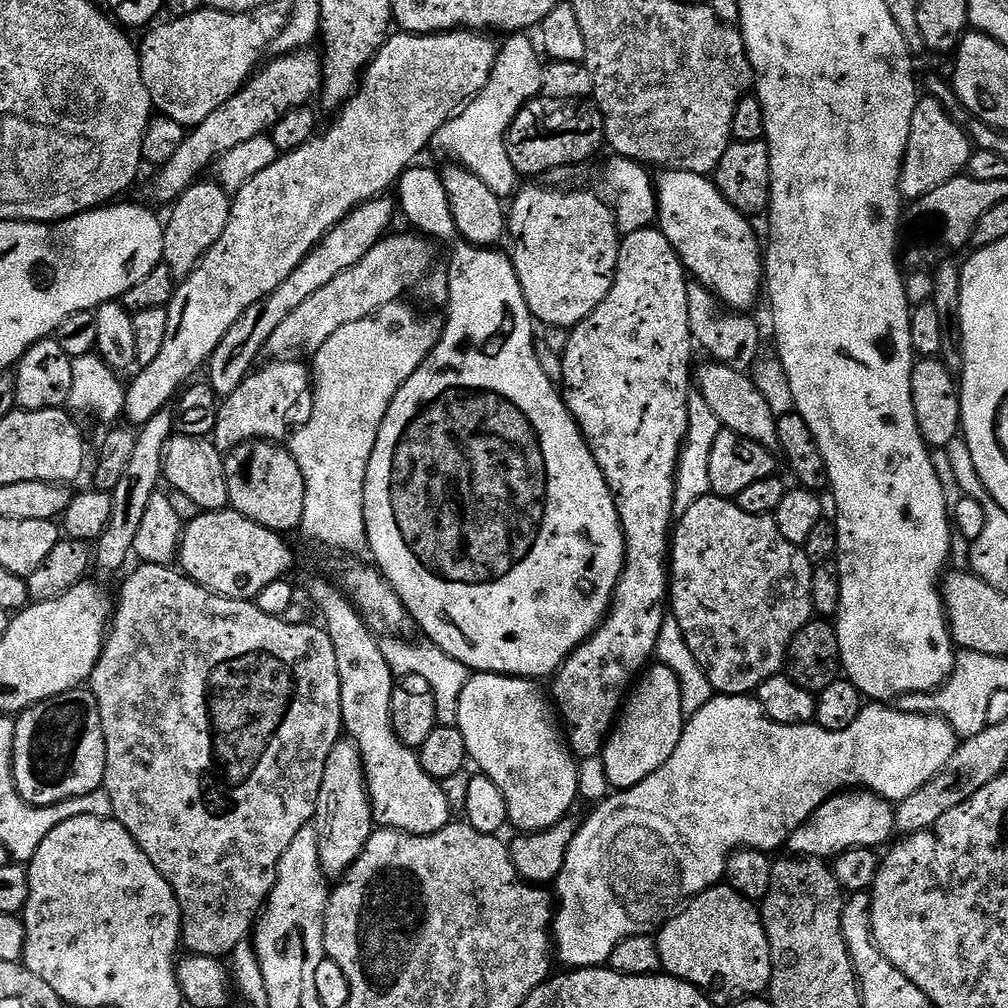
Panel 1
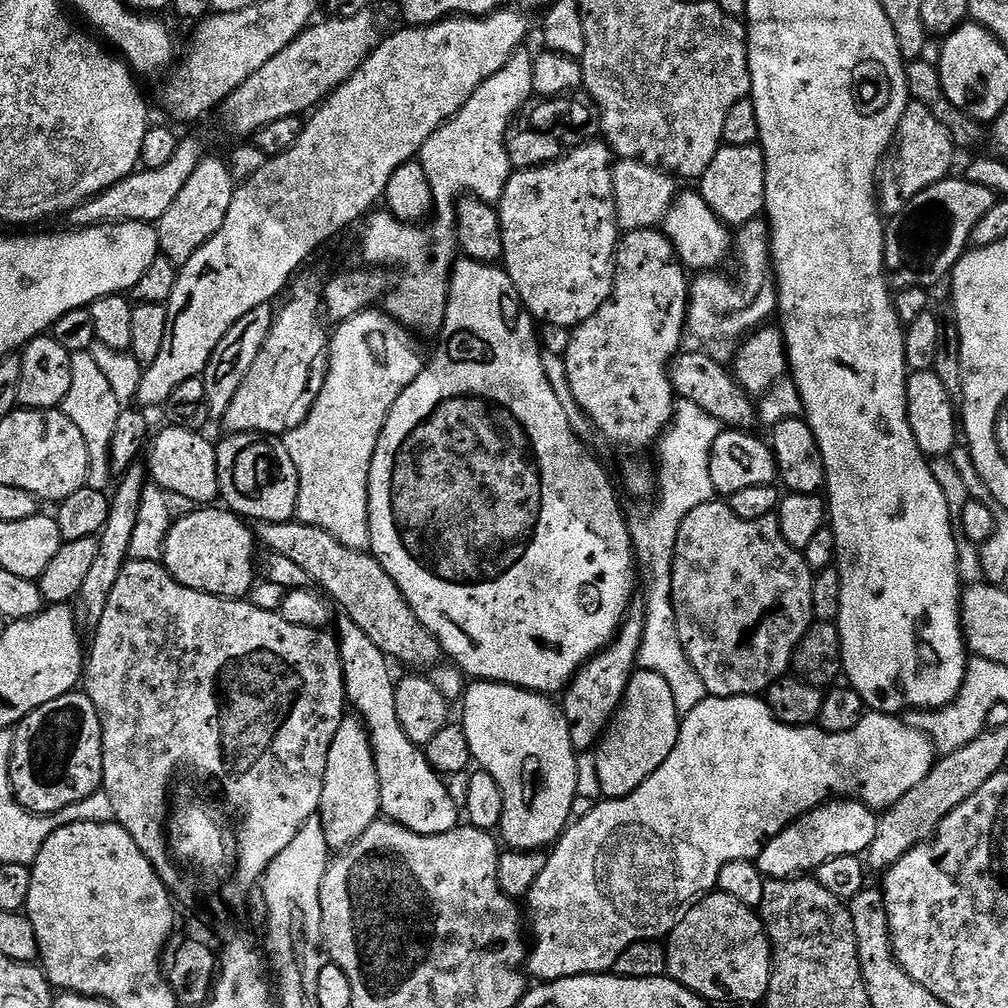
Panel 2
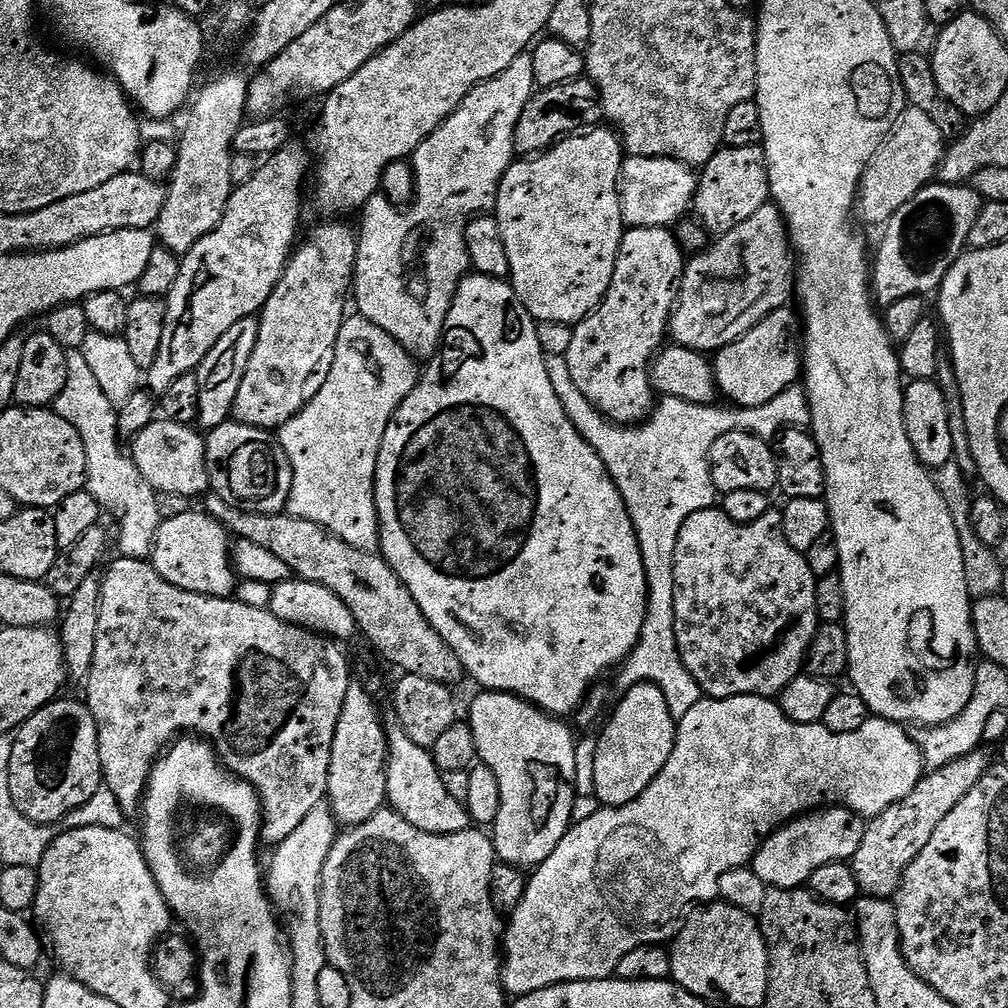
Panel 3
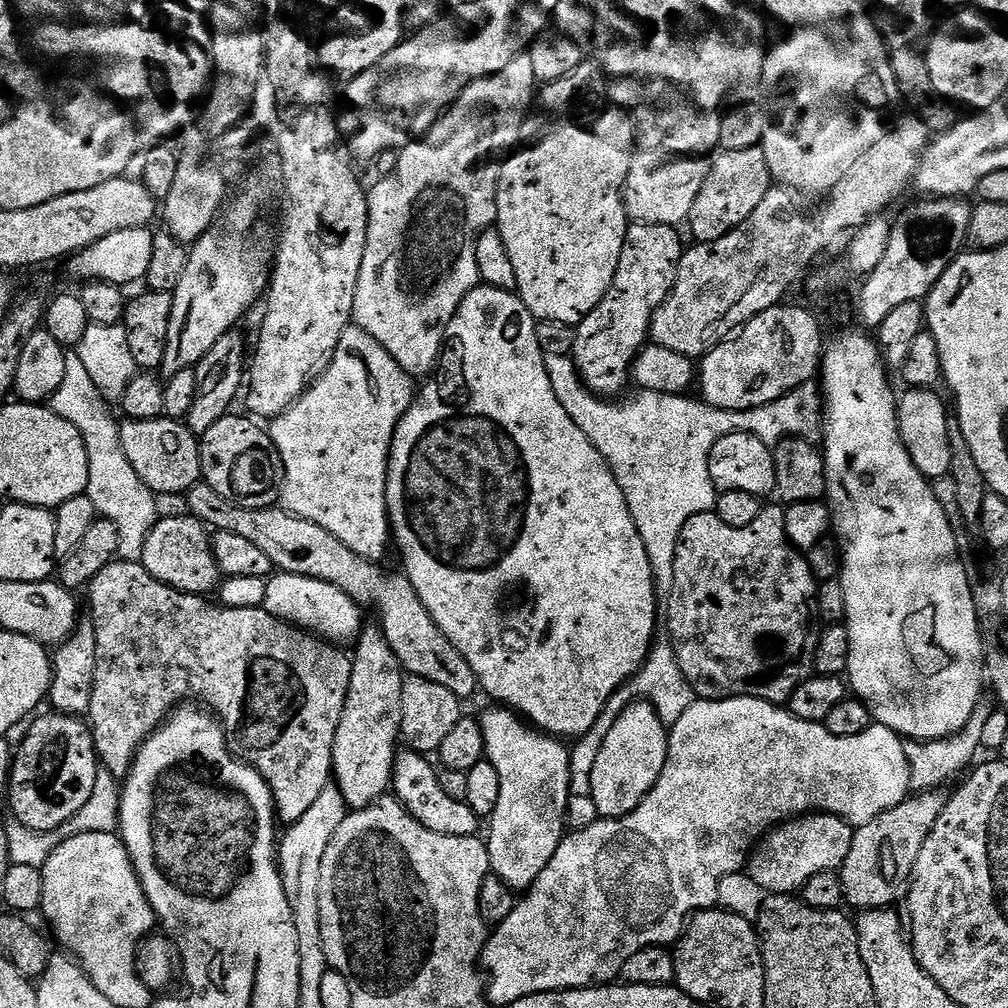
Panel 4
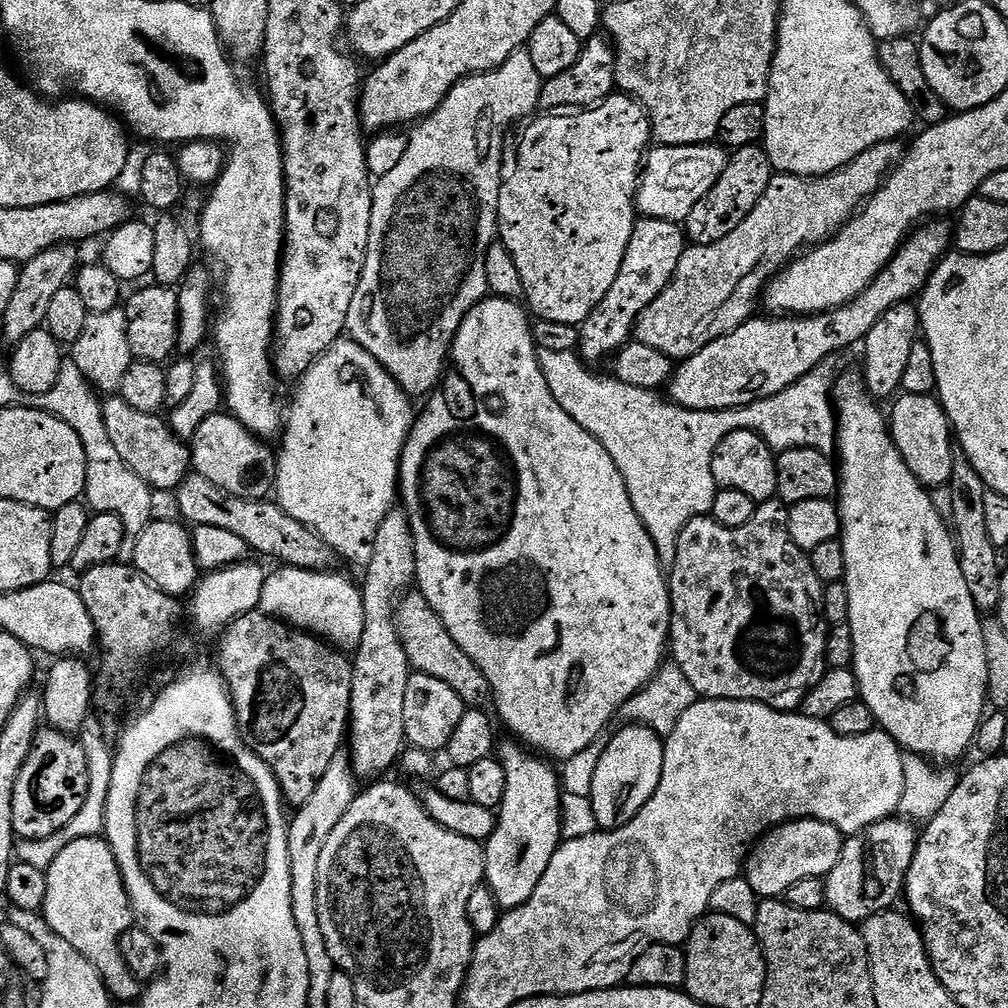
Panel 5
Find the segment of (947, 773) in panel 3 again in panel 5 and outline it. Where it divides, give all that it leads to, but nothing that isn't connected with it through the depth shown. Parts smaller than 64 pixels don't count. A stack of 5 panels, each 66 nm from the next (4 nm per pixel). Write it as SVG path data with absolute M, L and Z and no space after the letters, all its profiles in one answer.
M889 818L863 828L856 835L847 837L842 846L842 854L838 862L834 862L834 870L830 870L824 880L827 907L838 914L846 922L857 926L863 925L874 914L886 912L897 907L896 899L901 899L908 883L908 871L914 862L914 854L918 843L917 825L904 818Z

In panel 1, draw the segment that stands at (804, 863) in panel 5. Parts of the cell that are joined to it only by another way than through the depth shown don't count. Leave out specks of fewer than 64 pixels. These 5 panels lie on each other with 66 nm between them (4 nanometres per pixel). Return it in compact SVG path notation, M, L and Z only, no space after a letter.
M845 790L837 792L825 804L818 806L815 814L792 832L786 848L800 858L831 858L851 848L879 849L879 844L887 845L895 832L893 801L884 800L867 790Z

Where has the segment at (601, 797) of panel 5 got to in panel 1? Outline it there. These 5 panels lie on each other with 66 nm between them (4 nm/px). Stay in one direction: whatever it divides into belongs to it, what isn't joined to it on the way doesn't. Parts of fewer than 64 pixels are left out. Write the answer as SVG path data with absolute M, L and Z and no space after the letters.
M653 663L635 681L612 731L608 733L608 739L604 742L602 763L611 787L616 790L633 788L638 786L638 782L650 778L650 774L654 774L654 770L662 767L666 758L674 754L674 746L678 746L682 738L685 723L682 690L674 670L670 670L665 664Z

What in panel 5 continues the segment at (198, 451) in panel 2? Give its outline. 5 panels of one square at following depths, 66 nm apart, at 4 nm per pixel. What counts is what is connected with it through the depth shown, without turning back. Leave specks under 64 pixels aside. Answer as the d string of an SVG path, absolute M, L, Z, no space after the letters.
M118 394L109 395L103 405L106 434L110 434L110 442L114 442L122 462L126 462L126 466L130 466L130 470L134 470L134 474L138 474L138 478L153 490L173 491L179 488L190 475L192 453L189 445L172 433L169 421L160 420L159 415L147 416L126 406Z

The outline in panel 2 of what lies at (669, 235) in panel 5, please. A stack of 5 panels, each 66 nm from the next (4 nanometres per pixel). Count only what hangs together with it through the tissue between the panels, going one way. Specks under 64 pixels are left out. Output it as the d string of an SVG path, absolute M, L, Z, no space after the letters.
M643 228L629 232L616 249L616 285L600 309L571 329L570 346L563 354L566 378L578 406L592 419L595 431L628 448L655 445L672 423L678 397L672 387L670 365L681 351L688 322L690 276L663 231Z

